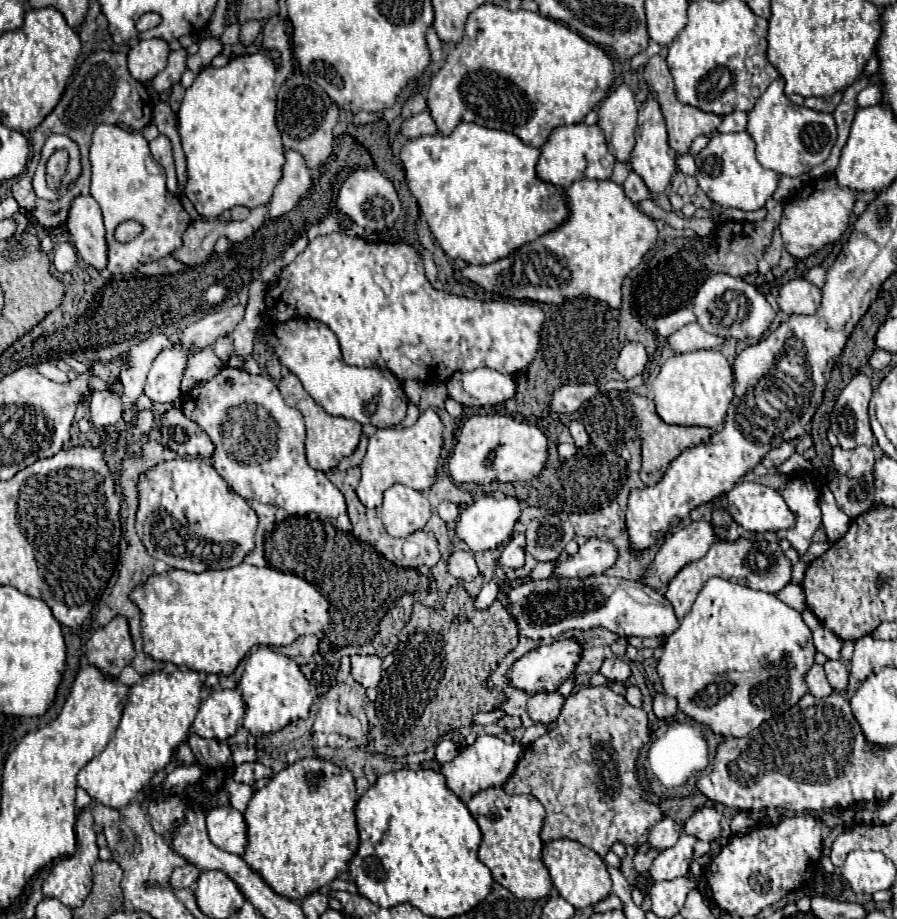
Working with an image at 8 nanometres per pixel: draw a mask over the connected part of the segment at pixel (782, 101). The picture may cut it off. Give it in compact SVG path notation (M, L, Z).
M776 78L748 112L746 132L756 142L758 162L782 176L800 176L822 164L836 142L836 124L832 114L816 112L792 104L784 94L784 80Z

